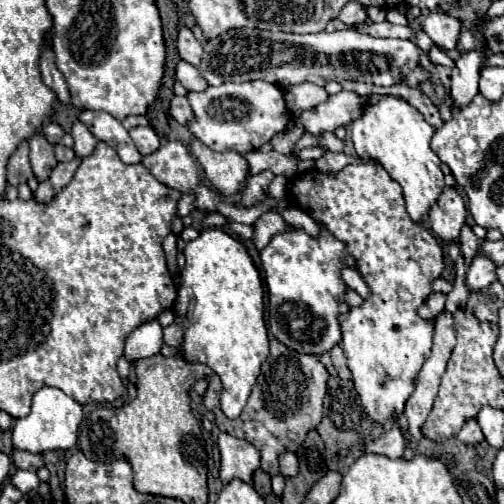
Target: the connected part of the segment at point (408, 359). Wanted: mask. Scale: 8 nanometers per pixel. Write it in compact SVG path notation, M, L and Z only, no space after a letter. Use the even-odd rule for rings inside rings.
M348 164L336 174L318 170L298 172L288 178L286 204L308 212L334 238L344 242L346 252L354 258L354 268L360 272L366 286L370 288L370 296L360 306L354 306L346 314L338 316L342 328L340 346L344 348L356 392L368 416L378 424L386 424L396 412L404 410L406 400L414 392L416 376L424 360L430 356L436 320L420 318L418 308L426 302L430 294L434 294L432 282L440 278L446 268L444 250L424 226L408 216L400 184L392 180L390 174L378 164Z

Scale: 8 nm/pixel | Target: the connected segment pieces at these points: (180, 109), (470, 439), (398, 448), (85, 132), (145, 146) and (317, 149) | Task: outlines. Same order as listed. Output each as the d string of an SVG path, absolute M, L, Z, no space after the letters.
M174 96L172 98L172 102L170 102L170 116L176 122L180 122L180 124L186 124L192 118L192 108L190 108L186 96Z
M476 418L464 422L464 426L462 426L460 432L458 432L458 440L462 440L464 444L470 444L470 446L478 444L480 440L484 440L484 434L482 434L482 430L480 430Z
M390 428L380 438L364 444L364 452L372 452L372 454L378 454L378 456L388 456L388 458L402 458L404 436L400 434L398 428Z
M80 120L74 122L70 134L74 138L74 152L76 152L78 158L86 158L86 156L90 156L94 152L98 140L90 134L90 130Z
M136 126L136 128L132 128L130 138L134 140L138 152L144 154L144 156L156 152L158 146L160 146L160 138L158 138L158 134L156 134L156 130L152 126L146 126L146 128Z
M312 146L312 148L304 148L298 152L298 158L300 160L318 160L320 156L324 156L328 150L322 148L322 146Z

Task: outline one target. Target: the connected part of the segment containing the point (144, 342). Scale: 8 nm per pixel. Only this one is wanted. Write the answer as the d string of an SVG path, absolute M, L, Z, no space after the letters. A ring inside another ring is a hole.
M150 320L150 322L144 322L142 326L138 326L134 332L130 332L130 336L126 338L124 358L128 362L134 362L138 358L156 356L156 354L160 354L162 346L164 346L162 326L158 324L158 320Z

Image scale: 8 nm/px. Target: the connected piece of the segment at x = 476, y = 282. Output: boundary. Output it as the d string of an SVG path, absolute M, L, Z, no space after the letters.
M478 252L468 268L468 274L466 274L466 284L470 290L482 290L486 288L488 284L496 282L496 264L484 256L482 252Z

